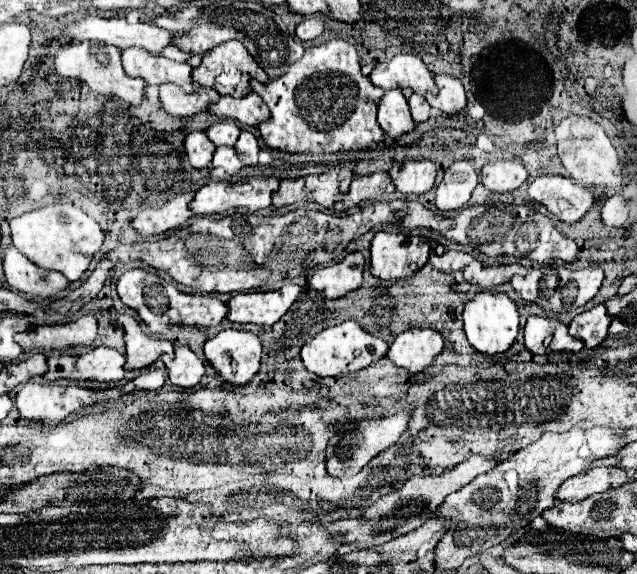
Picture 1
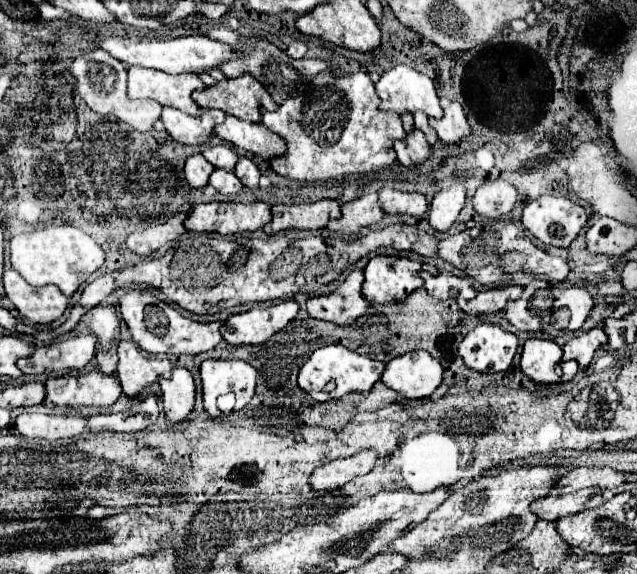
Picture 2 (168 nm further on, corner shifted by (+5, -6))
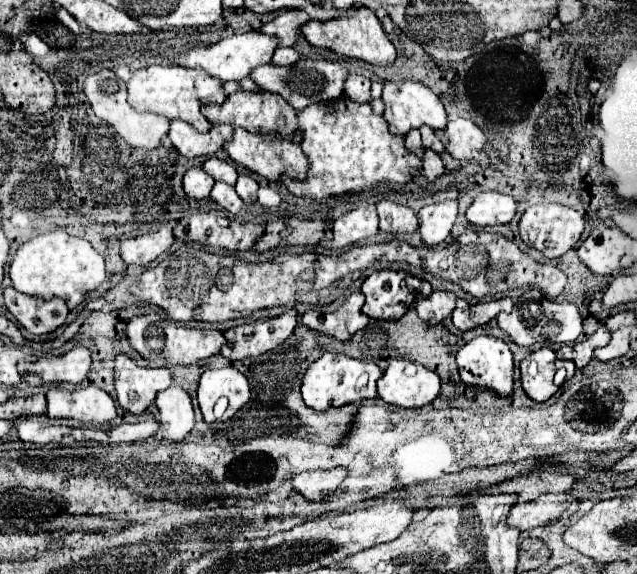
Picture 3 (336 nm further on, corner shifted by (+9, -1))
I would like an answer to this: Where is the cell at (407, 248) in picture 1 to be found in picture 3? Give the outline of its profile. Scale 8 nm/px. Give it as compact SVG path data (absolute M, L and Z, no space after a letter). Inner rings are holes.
M379 271L369 275L363 285L361 291L365 295L365 305L363 305L363 313L371 319L383 319L383 321L397 321L401 319L407 309L415 303L417 293L421 293L421 281L405 271Z

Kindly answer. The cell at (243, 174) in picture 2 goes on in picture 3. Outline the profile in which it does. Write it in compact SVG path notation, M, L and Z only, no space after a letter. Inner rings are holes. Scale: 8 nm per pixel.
M239 175L237 185L235 185L235 191L237 191L237 195L239 195L245 203L255 203L255 201L257 201L257 189L259 189L259 185L257 185L257 181L255 181L253 177L249 177L249 175Z

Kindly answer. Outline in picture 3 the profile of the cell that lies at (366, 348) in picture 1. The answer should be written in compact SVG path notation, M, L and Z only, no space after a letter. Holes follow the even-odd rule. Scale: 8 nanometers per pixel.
M323 353L305 373L301 393L307 407L315 411L327 411L329 407L343 407L347 403L355 403L361 399L375 399L377 397L377 381L381 379L383 371L369 361L351 359L343 353Z

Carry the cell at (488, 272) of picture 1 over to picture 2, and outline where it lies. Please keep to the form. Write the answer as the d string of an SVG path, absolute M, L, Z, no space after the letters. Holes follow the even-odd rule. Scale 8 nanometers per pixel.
M469 284L463 286L463 290L457 294L459 308L471 314L491 314L497 310L503 310L509 300L515 300L519 296L521 286L503 286L503 288L487 288L479 290L473 298L469 298Z

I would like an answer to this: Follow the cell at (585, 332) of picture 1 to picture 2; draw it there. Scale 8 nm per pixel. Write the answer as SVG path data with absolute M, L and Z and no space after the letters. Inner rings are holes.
M597 324L589 332L579 332L575 334L565 346L563 346L563 360L577 360L579 366L589 366L595 350L607 342L607 334Z

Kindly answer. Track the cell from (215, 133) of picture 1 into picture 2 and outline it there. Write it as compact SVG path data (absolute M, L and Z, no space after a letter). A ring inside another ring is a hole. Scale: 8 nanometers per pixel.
M217 144L217 146L209 146L203 150L203 156L213 164L213 166L221 166L225 170L233 170L237 164L237 154L229 144Z

